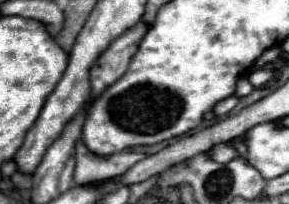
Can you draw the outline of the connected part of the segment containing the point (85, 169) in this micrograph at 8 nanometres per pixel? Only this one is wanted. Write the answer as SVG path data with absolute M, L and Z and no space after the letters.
M77 142L75 146L75 182L103 182L105 178L115 178L117 174L123 174L133 166L135 162L143 160L147 154L145 152L117 152L111 156L99 156L87 150L83 142Z

